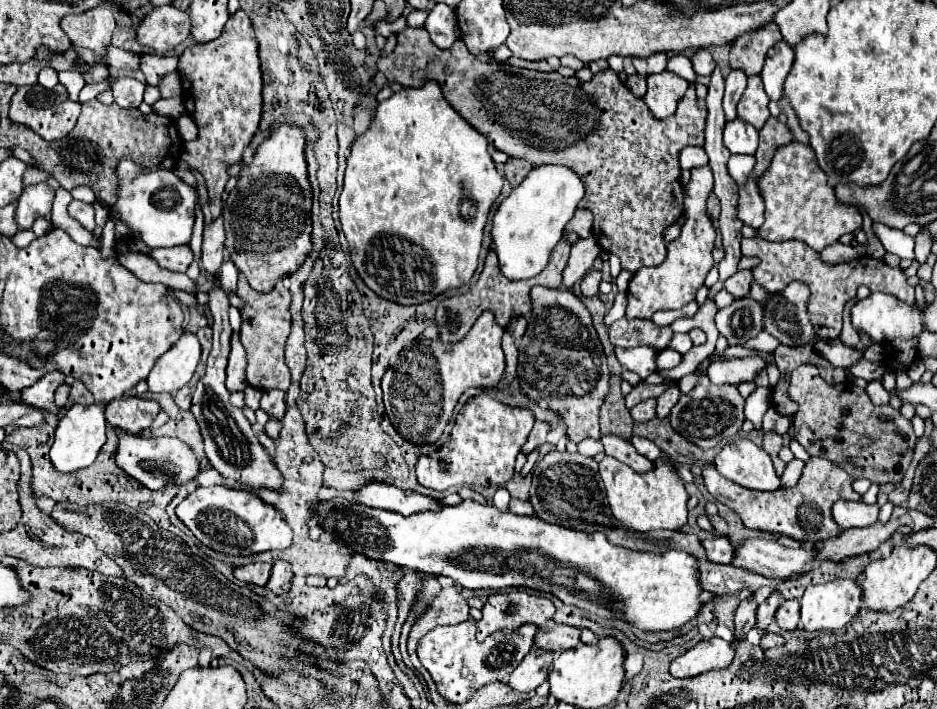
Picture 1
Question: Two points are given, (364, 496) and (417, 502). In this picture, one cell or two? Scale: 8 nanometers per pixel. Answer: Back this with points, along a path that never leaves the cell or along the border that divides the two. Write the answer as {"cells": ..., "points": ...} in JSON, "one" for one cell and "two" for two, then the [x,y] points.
{"cells":"one","points":[[391,499]]}

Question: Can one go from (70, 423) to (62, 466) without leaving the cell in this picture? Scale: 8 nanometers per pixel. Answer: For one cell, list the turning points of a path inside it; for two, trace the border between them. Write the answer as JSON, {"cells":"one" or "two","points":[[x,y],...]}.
{"cells":"one","points":[[62,445]]}

